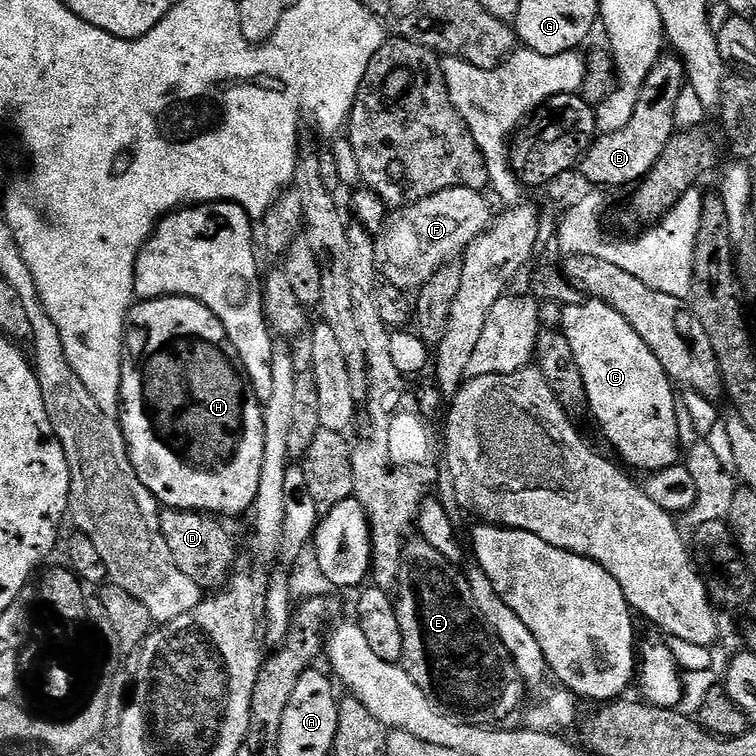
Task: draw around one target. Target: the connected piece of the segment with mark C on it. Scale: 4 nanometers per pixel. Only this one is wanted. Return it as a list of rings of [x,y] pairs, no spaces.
[[[591,298],[581,300],[584,300],[581,304],[572,304],[569,308],[565,307],[561,311],[558,328],[559,331],[564,333],[566,342],[570,342],[570,350],[574,350],[574,358],[578,362],[578,370],[582,370],[582,382],[586,382],[590,412],[596,415],[596,420],[600,423],[605,438],[616,447],[617,454],[625,460],[623,463],[629,469],[637,468],[638,471],[644,472],[643,474],[651,474],[661,472],[664,468],[677,467],[681,463],[680,451],[682,451],[682,445],[680,443],[680,431],[678,430],[678,394],[676,398],[677,389],[674,387],[672,379],[666,374],[666,370],[662,370],[662,362],[658,362],[658,358],[654,358],[654,350],[650,350],[650,346],[646,346],[646,342],[642,342],[642,338],[638,338],[638,330],[634,330],[634,326],[630,326],[630,322],[626,322],[626,318],[622,318],[622,314],[618,314],[618,310],[614,310],[614,306],[610,306],[604,300],[593,300]]]

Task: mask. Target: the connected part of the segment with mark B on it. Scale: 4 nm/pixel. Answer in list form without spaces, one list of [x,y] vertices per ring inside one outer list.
[[[675,54],[661,55],[660,61],[646,78],[640,91],[640,103],[634,110],[634,118],[617,132],[605,132],[597,135],[588,151],[580,157],[578,172],[589,185],[600,190],[624,188],[627,184],[639,185],[646,174],[662,158],[662,150],[677,135],[674,106],[678,106],[678,94],[686,86],[684,62]]]

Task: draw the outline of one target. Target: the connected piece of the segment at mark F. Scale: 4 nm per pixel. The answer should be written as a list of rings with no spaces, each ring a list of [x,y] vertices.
[[[451,188],[393,211],[388,217],[388,223],[375,237],[376,266],[379,275],[387,278],[395,288],[402,289],[405,294],[415,293],[442,265],[463,257],[470,244],[488,231],[494,219],[494,211],[492,212],[486,197],[484,192],[475,192],[469,188]]]

